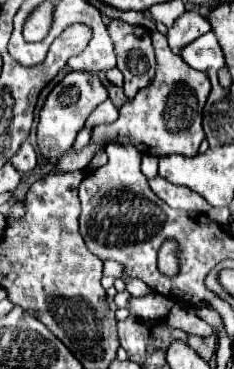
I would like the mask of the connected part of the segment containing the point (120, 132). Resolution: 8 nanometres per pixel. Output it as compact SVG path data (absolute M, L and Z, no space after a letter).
M152 33L152 45L156 51L156 75L134 99L126 99L120 107L120 115L114 123L98 125L92 131L94 143L132 143L146 155L196 155L204 141L202 109L210 93L210 79L204 71L194 71L174 51L170 51L162 33Z

